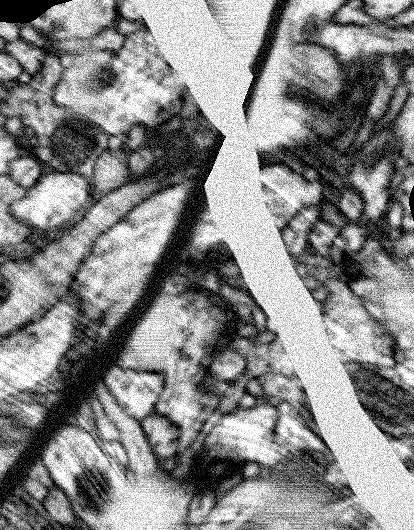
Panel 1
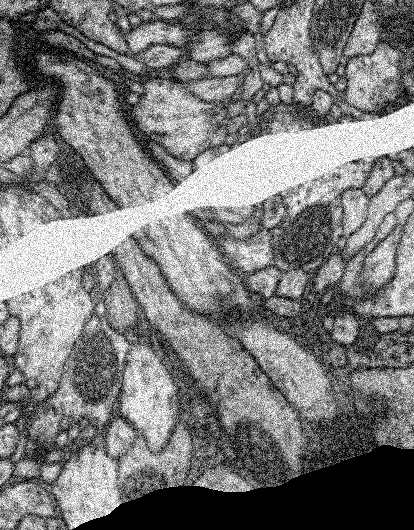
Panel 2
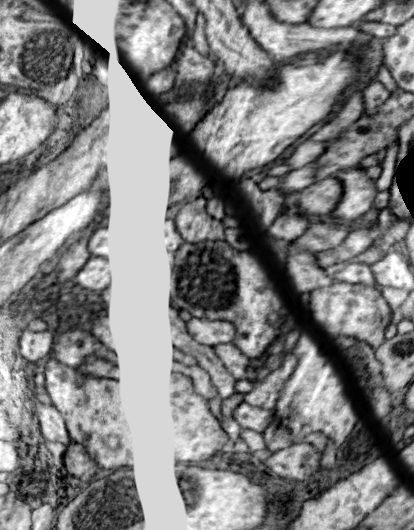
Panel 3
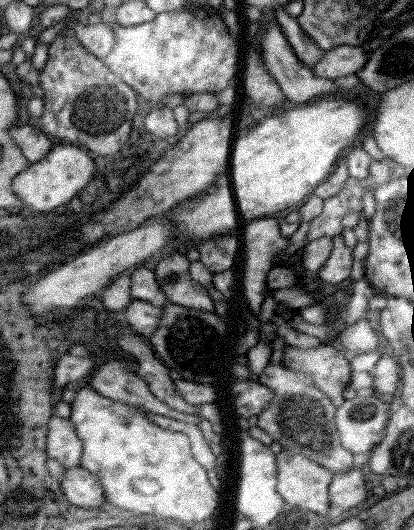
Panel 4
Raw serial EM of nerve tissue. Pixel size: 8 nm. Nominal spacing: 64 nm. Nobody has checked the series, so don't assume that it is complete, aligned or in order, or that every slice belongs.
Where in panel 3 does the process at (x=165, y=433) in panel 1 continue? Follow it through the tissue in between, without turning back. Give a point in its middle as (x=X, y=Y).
(x=242, y=369)

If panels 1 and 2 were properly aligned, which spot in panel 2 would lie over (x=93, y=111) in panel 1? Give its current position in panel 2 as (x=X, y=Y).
(x=72, y=341)

